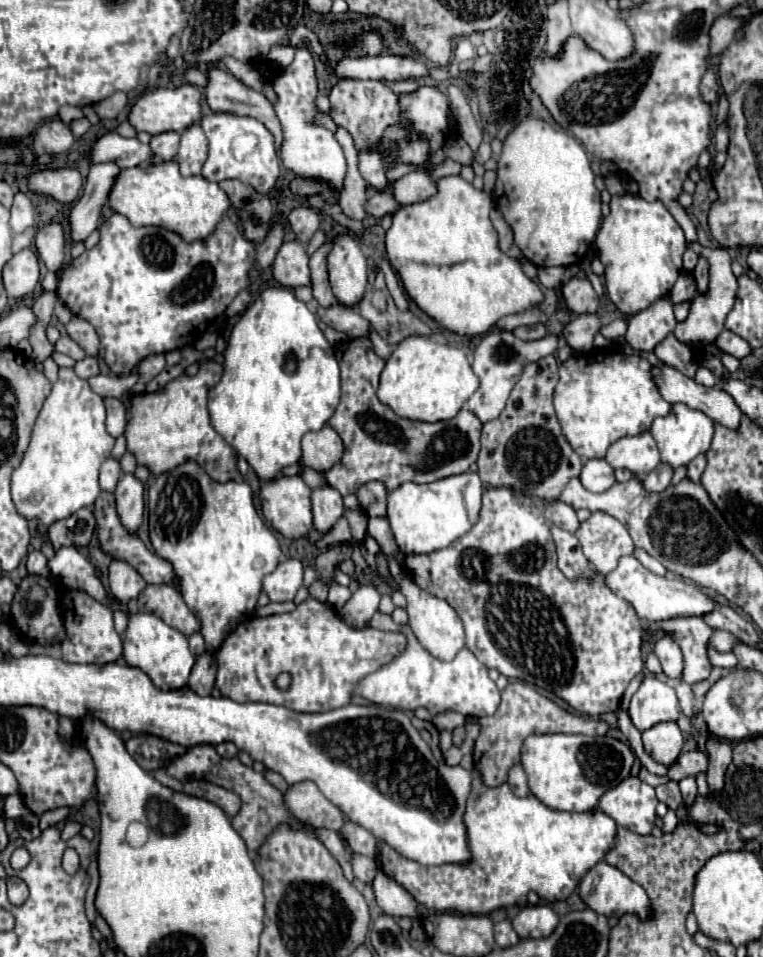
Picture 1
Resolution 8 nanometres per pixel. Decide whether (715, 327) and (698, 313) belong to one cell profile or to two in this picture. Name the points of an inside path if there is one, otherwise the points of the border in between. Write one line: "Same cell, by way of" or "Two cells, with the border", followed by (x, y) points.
Same cell, by way of (705, 321)

